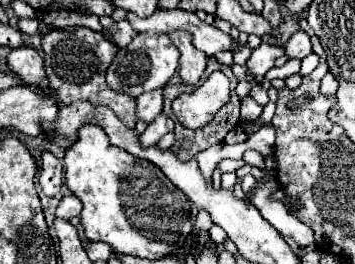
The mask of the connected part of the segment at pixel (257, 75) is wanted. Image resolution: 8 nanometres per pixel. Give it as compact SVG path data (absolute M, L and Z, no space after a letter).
M261 42L253 52L251 52L251 58L247 60L247 70L249 74L253 76L255 82L263 82L265 74L275 66L275 60L281 58L285 52L281 46L271 46L271 44L265 44Z

